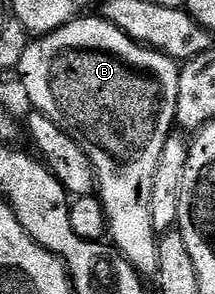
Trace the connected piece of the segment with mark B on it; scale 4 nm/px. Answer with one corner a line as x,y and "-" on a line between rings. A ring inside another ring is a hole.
77,17
63,27
55,29
46,35
35,38
34,43
30,43
22,51
22,56
18,59
18,75
22,78
22,87
26,90
26,95
30,98
30,107
36,111
42,111
56,125
60,125
62,131
67,131
70,136
84,149
88,161
94,170
96,180
96,194
99,201
104,205
108,226
108,239
113,246
117,247
120,254
131,265
138,270
138,274
143,277
154,277
158,274
158,239
154,233
152,225
152,181
156,181
156,165
160,165
160,153
164,153
164,145
168,137
175,130
178,118
178,73
179,64
166,56
162,51
154,51
150,47
145,47
132,37
125,35
116,25
112,25
101,17
95,19
84,19

